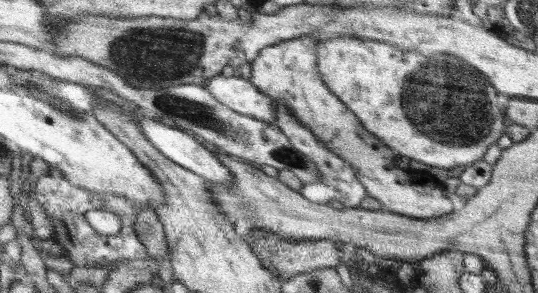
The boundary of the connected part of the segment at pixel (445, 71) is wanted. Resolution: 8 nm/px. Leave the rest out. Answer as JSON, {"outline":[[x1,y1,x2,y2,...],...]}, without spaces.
{"outline":[[341,35,318,45,323,81,387,147,430,166,472,166,503,135,505,119,487,76,451,54,421,55,392,44]]}

